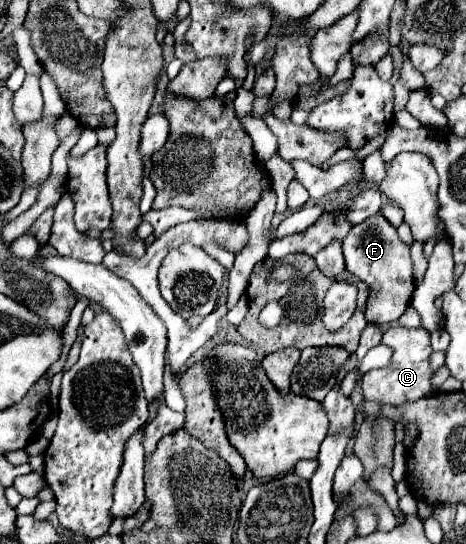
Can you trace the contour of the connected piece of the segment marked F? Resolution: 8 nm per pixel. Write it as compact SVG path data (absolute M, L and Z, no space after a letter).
M381 214L367 218L365 222L353 226L343 238L343 256L347 270L367 282L372 290L365 308L367 322L385 324L397 320L409 306L415 290L411 252L409 246L399 240L397 228L391 226Z

